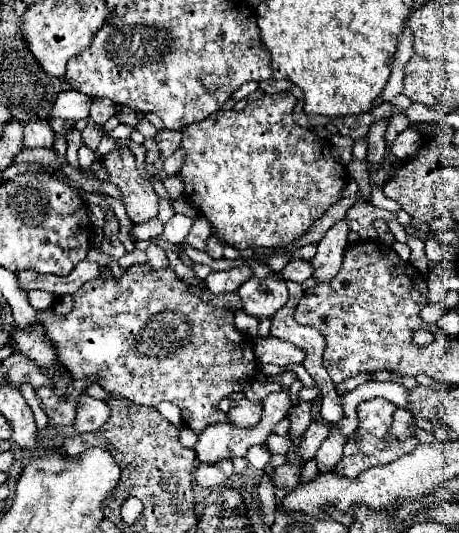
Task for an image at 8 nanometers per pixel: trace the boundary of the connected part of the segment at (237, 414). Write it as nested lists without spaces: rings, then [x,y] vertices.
[[[243,399],[243,401],[233,401],[231,403],[231,411],[227,413],[227,417],[235,425],[251,427],[261,419],[261,413],[263,413],[263,405],[261,403]]]

